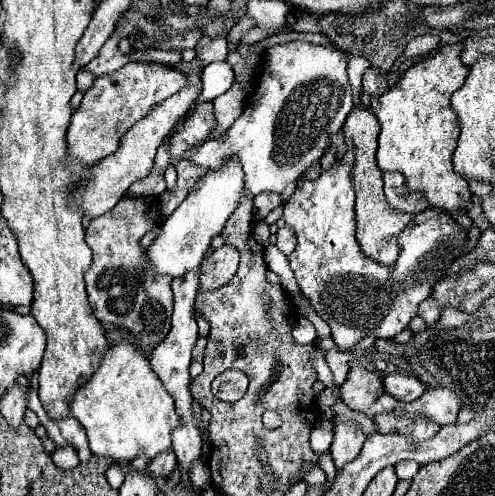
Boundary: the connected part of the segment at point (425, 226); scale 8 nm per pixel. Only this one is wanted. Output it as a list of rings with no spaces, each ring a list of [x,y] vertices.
[[[348,150],[332,168],[322,172],[316,180],[302,180],[302,186],[298,186],[290,200],[284,204],[286,226],[290,226],[298,238],[296,250],[288,256],[290,268],[294,270],[302,294],[310,300],[318,316],[330,326],[332,340],[342,352],[352,350],[366,336],[392,340],[396,334],[406,330],[412,316],[418,312],[420,302],[432,294],[432,286],[458,260],[468,240],[466,230],[462,230],[450,214],[444,214],[442,210],[426,210],[420,212],[412,220],[412,224],[398,235],[402,252],[396,260],[396,266],[380,266],[370,258],[362,256],[356,242],[355,191],[352,184],[354,162],[354,150]]]

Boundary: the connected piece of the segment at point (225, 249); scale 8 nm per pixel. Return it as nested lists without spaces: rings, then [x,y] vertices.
[[[224,244],[214,250],[200,268],[200,290],[212,290],[230,282],[238,270],[238,250]]]

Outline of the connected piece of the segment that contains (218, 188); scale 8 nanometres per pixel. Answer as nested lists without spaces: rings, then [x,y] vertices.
[[[236,158],[226,160],[224,166],[214,168],[206,176],[202,176],[192,186],[186,200],[172,212],[172,216],[168,216],[164,220],[162,234],[146,250],[146,256],[148,256],[154,272],[168,274],[168,276],[182,276],[184,272],[200,266],[202,256],[204,256],[206,248],[210,246],[212,238],[222,234],[224,224],[232,216],[232,212],[238,208],[242,190],[244,190],[242,168],[240,168],[240,160],[236,160]]]

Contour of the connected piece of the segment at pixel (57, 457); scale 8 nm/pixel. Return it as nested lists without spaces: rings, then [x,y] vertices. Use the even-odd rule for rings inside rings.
[[[66,444],[66,446],[58,446],[58,448],[52,452],[52,460],[54,460],[54,464],[56,464],[58,468],[62,468],[62,470],[76,468],[76,464],[80,462],[76,450],[74,450],[72,446],[68,446],[68,444]]]

